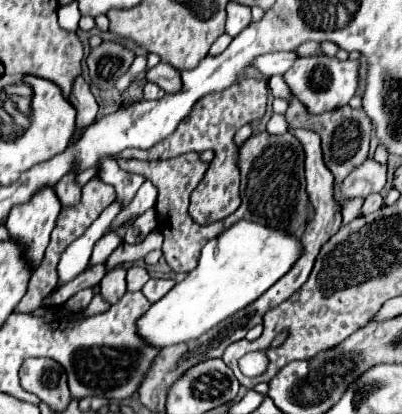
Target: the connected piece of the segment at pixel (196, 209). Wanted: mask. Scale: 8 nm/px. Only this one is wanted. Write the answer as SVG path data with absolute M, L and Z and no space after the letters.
M241 79L237 85L231 85L229 89L223 89L221 93L209 93L209 97L203 97L197 101L197 109L181 125L177 127L177 133L173 137L167 137L165 141L157 143L155 147L141 151L141 149L125 149L123 153L113 155L111 159L121 159L121 157L135 157L135 159L169 159L169 157L179 157L183 153L201 153L205 149L211 149L215 153L213 161L209 163L209 169L191 193L191 205L189 213L195 223L215 223L225 219L227 215L235 213L241 205L239 197L239 185L241 185L241 173L237 165L237 143L233 141L235 133L245 125L251 123L259 117L265 115L267 107L267 81L263 79Z

